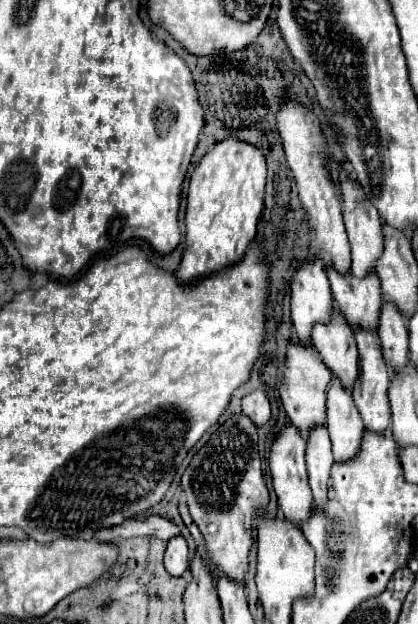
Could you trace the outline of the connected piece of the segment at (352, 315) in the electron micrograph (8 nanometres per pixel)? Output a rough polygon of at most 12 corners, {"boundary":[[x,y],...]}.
{"boundary":[[326,259],[332,297],[350,323],[376,331],[382,289],[376,271],[340,275]]}

